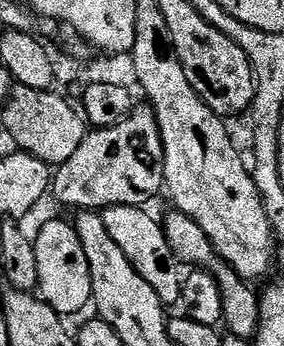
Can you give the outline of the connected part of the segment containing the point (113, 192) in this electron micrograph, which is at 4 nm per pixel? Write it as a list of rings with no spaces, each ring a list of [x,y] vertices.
[[[136,106],[127,118],[111,127],[100,127],[86,132],[84,139],[67,161],[57,167],[51,180],[50,194],[59,203],[85,211],[102,212],[108,207],[143,207],[158,191],[164,190],[163,142],[159,123],[150,106]]]

